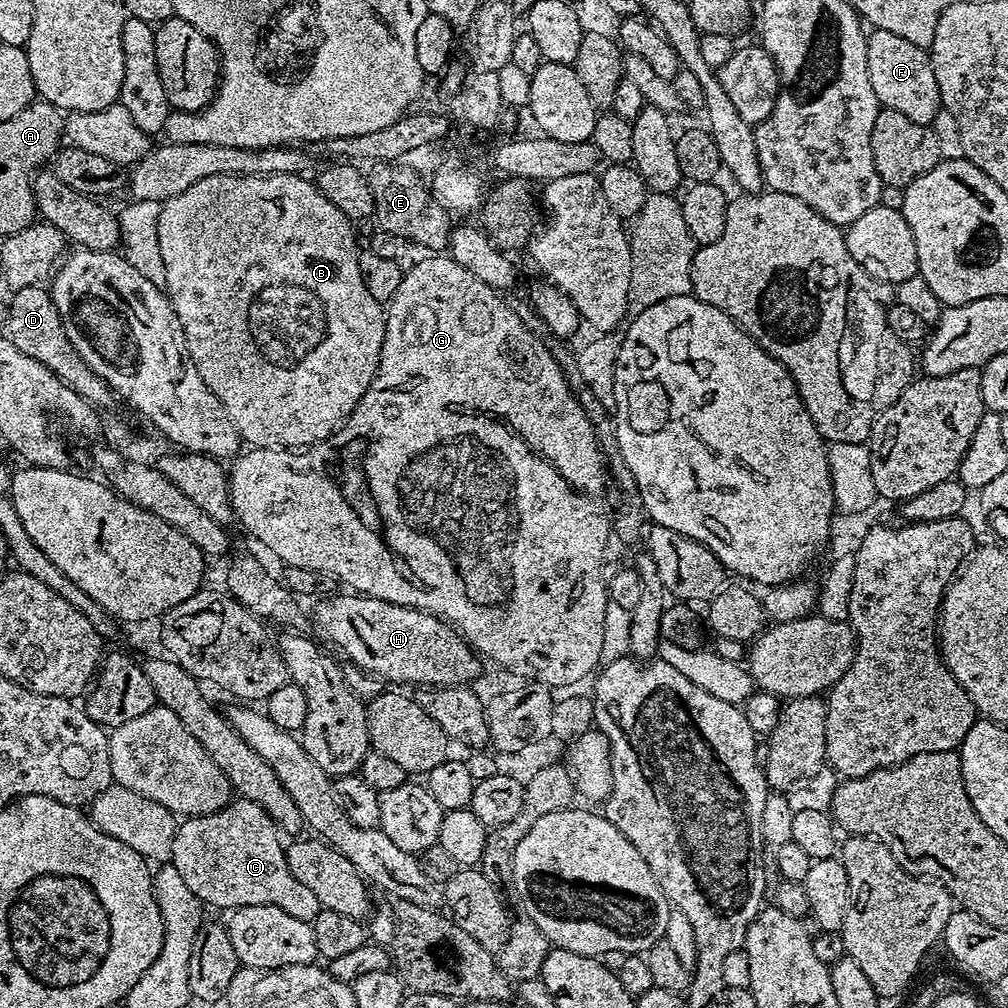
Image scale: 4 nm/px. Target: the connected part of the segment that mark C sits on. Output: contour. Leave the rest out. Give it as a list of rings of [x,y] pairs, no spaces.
[[[236,798],[217,812],[183,819],[177,825],[170,863],[185,880],[186,886],[207,907],[210,905],[229,911],[250,905],[272,905],[286,910],[298,921],[311,923],[321,910],[320,903],[315,893],[307,889],[290,871],[287,851],[279,835],[280,830],[268,812],[262,810],[257,803]]]

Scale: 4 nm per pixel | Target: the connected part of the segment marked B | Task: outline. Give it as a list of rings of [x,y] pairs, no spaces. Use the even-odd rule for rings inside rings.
[[[215,176],[214,178],[202,178],[202,182],[194,182],[194,186],[189,186],[187,190],[182,190],[182,194],[174,194],[174,198],[163,201],[158,214],[158,246],[162,246],[162,262],[166,266],[166,295],[172,302],[172,308],[178,314],[178,322],[182,322],[182,330],[186,338],[186,346],[198,374],[202,374],[202,382],[206,382],[208,389],[222,402],[230,422],[234,422],[236,433],[240,435],[241,441],[245,445],[254,448],[290,448],[293,450],[303,450],[311,445],[319,444],[320,441],[328,439],[333,432],[339,429],[340,425],[348,419],[348,416],[358,406],[362,394],[370,386],[374,374],[380,365],[380,355],[382,354],[382,342],[384,341],[384,318],[385,309],[371,296],[370,290],[366,290],[366,282],[362,282],[362,270],[360,269],[361,249],[356,248],[356,236],[352,233],[353,221],[348,219],[330,198],[326,198],[320,193],[319,188],[311,179],[302,176]]]

